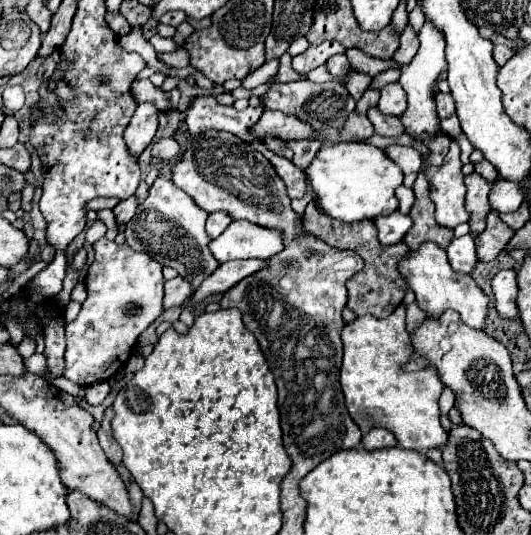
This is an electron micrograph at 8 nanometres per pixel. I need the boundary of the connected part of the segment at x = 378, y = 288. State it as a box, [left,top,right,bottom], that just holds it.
[303,202,409,318]

